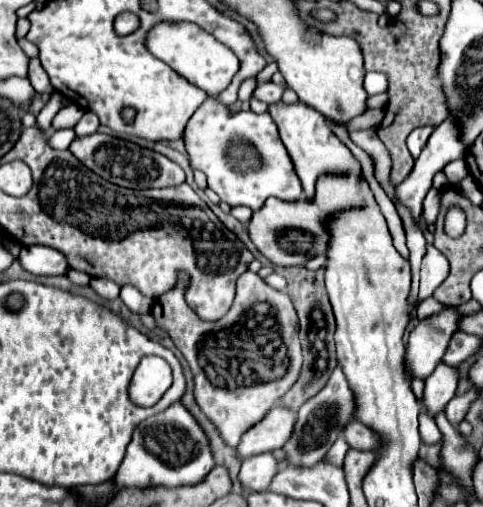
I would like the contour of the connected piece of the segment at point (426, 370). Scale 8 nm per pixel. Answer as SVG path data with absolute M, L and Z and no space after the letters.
M447 306L435 316L429 316L417 324L409 336L405 358L409 358L409 370L419 378L427 378L441 362L451 336L459 330L461 314L457 308Z

